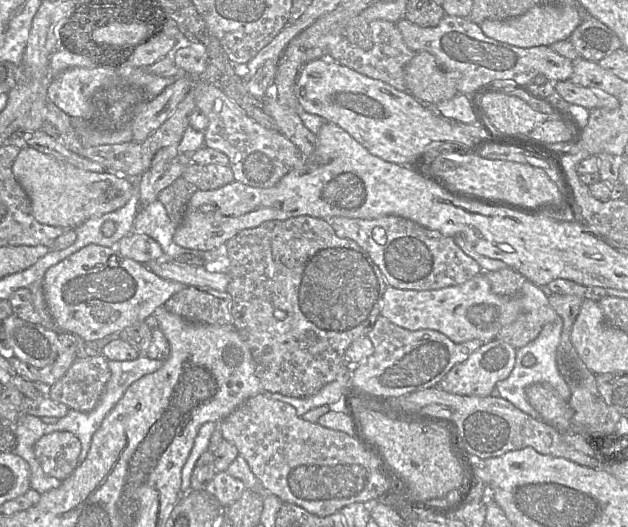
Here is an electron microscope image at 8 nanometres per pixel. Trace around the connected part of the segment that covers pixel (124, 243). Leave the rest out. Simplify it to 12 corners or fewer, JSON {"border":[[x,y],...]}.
{"border":[[130,233],[117,242],[124,257],[146,264],[163,250],[145,234]]}

